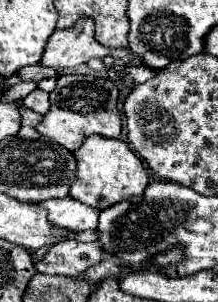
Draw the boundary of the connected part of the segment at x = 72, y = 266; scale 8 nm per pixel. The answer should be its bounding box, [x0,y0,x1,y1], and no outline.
[35,241,101,277]

